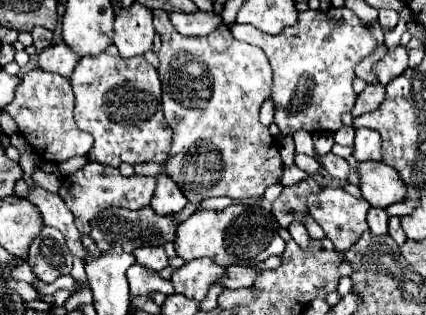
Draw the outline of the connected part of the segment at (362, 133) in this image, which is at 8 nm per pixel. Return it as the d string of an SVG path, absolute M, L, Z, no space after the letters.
M358 129L354 143L354 157L358 161L378 161L380 155L380 133L372 129Z

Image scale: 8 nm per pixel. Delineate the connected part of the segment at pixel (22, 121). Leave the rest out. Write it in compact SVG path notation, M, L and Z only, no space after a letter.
M32 69L24 75L18 85L16 97L10 105L4 107L12 115L18 125L20 135L34 147L34 151L52 163L62 163L76 155L86 155L92 149L92 135L80 131L72 117L74 109L74 93L70 81L56 73L46 73L42 69Z

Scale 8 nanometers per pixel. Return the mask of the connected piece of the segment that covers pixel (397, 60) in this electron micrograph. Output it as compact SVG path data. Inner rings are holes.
M398 45L396 49L388 49L386 55L380 61L376 61L376 65L372 65L374 75L382 85L392 81L406 69L408 69L408 51L402 45Z

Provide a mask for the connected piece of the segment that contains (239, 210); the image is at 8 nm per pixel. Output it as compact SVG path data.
M230 205L224 211L200 209L192 217L188 217L178 227L178 235L174 241L176 255L184 261L192 261L198 257L208 257L222 267L232 263L240 263L252 267L256 263L266 261L272 255L280 255L284 251L284 239L278 235L278 223L268 209L260 205Z

